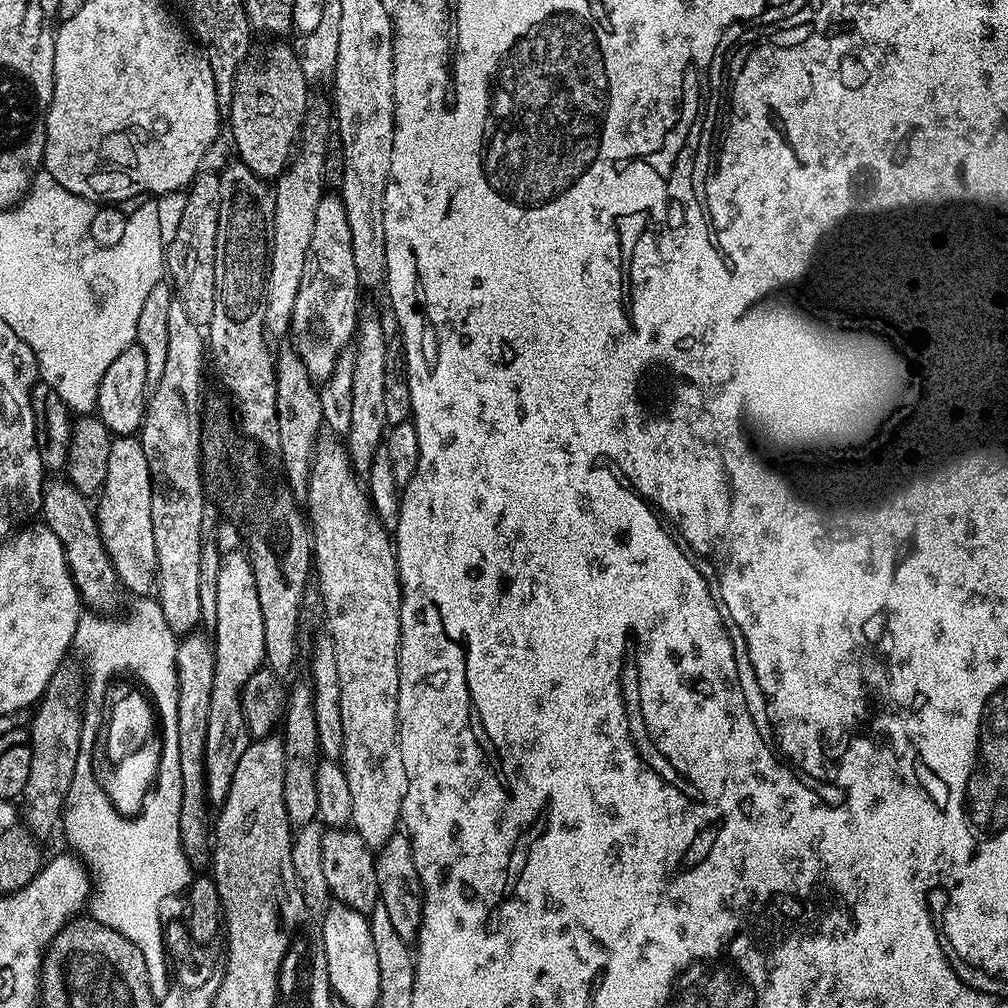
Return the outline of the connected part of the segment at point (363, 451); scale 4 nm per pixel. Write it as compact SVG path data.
M361 315L356 322L354 337L354 374L352 386L354 398L350 410L350 430L346 437L348 457L352 469L358 474L367 474L376 460L377 452L381 451L382 441L386 436L386 370L388 369L388 353L390 345L384 337L384 324L376 316Z

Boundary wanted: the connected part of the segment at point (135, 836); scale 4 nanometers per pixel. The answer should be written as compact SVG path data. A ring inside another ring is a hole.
M159 599L131 602L132 613L122 620L115 620L112 614L84 614L76 627L74 648L88 659L88 668L80 753L64 798L62 828L64 824L69 849L84 861L94 881L91 919L118 930L142 950L152 997L159 1001L170 987L160 907L167 896L183 893L194 879L180 837L178 636L170 630ZM120 672L133 672L144 684L136 680L127 684L120 680Z

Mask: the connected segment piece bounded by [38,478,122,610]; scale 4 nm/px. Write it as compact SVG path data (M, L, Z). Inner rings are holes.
M52 478L45 483L38 512L44 515L41 516L44 525L54 530L54 534L58 534L58 542L62 542L68 569L81 601L87 607L89 604L92 610L112 610L122 593L122 585L110 554L106 554L106 546L102 542L96 513L89 497L82 495L68 479Z

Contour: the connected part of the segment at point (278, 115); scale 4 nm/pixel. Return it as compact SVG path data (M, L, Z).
M276 48L264 64L252 64L241 67L236 74L236 82L232 85L232 103L226 108L226 124L232 127L232 140L236 143L236 152L239 163L244 164L255 176L272 182L284 173L297 147L306 119L308 105L308 88L310 81L302 74L300 57L295 51L288 48Z

